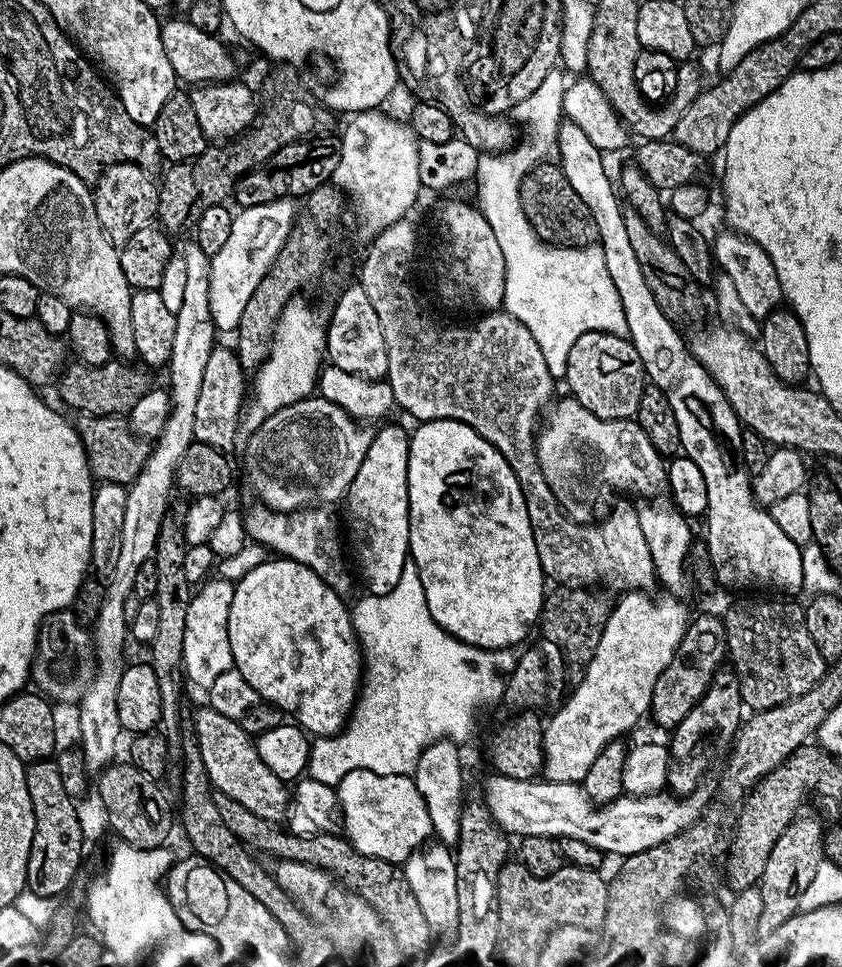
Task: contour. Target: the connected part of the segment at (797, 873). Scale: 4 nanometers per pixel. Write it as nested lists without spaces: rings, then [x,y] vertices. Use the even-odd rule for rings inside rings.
[[[797,815],[796,819],[786,826],[786,830],[782,830],[778,842],[774,842],[774,850],[770,850],[770,858],[766,858],[766,870],[762,870],[762,878],[758,881],[762,894],[761,933],[774,931],[800,911],[799,896],[809,885],[814,870],[818,870],[819,864],[826,858],[825,825],[820,825],[812,816],[804,815]]]

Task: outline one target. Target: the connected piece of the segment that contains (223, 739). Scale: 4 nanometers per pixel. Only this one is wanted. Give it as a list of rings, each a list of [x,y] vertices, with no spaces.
[[[201,706],[192,720],[192,728],[213,789],[234,798],[234,802],[242,802],[242,806],[246,806],[250,814],[258,814],[258,818],[273,822],[283,821],[284,807],[287,804],[289,807],[290,804],[289,789],[285,781],[279,780],[270,766],[266,766],[266,762],[258,758],[253,737],[242,730],[240,722],[234,718],[226,718],[226,714],[218,714],[218,710]]]

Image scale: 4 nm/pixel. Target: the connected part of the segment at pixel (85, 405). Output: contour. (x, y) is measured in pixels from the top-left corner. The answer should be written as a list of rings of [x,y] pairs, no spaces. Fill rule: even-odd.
[[[120,358],[110,359],[102,366],[69,363],[58,377],[61,402],[69,404],[76,414],[86,416],[124,416],[131,413],[138,398],[142,398],[150,390],[149,373],[143,367],[133,364]]]

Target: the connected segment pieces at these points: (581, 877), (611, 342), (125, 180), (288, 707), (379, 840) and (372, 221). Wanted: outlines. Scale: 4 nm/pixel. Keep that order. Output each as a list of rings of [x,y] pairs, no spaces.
[[[509,862],[500,867],[496,879],[496,909],[498,918],[504,921],[504,936],[524,936],[524,940],[532,940],[536,932],[544,932],[548,924],[559,928],[562,924],[573,924],[589,930],[599,929],[606,918],[606,894],[608,880],[599,876],[595,868],[580,868],[576,864],[565,863],[549,876],[535,876],[519,862]]]
[[[587,332],[573,340],[562,376],[568,379],[571,399],[603,420],[633,419],[646,383],[642,358],[638,358],[631,340],[609,332]]]
[[[112,164],[104,169],[94,184],[94,210],[102,230],[113,244],[122,246],[138,230],[149,227],[156,216],[156,207],[160,201],[160,189],[157,181],[151,180],[149,173],[136,164]]]
[[[287,558],[265,559],[263,564],[254,566],[254,570],[247,572],[234,587],[232,619],[228,630],[233,665],[238,670],[238,674],[242,674],[242,678],[246,678],[246,682],[250,682],[250,686],[254,686],[254,690],[260,696],[261,701],[275,704],[277,708],[281,708],[305,732],[316,738],[333,736],[344,728],[346,717],[352,711],[361,689],[362,652],[358,647],[356,632],[352,628],[352,614],[349,605],[347,603],[344,605],[344,599],[345,597],[341,593],[334,591],[326,582],[322,582],[322,578],[318,578],[318,574],[314,574],[314,570],[310,570],[306,565],[300,564],[296,560]]]
[[[356,769],[348,772],[336,789],[345,839],[368,857],[401,865],[433,835],[425,800],[411,775],[380,775]]]
[[[384,110],[358,112],[349,120],[352,121],[345,126],[340,136],[342,158],[338,158],[338,170],[334,170],[331,183],[339,188],[351,203],[352,200],[356,203],[360,220],[364,223],[365,234],[368,238],[374,238],[394,222],[405,219],[409,215],[408,211],[416,204],[416,195],[422,192],[418,174],[418,141],[407,123],[399,124],[398,121],[391,120]]]

